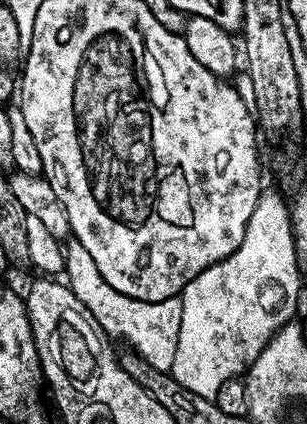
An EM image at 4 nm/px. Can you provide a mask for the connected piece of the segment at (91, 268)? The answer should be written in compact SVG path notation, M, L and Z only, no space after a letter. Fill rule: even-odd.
M77 242L65 244L64 279L70 291L84 305L84 310L94 323L105 333L122 337L144 360L158 370L169 372L175 360L176 344L179 341L183 301L181 296L165 298L160 302L144 302L117 293L108 285L96 268L88 251Z

